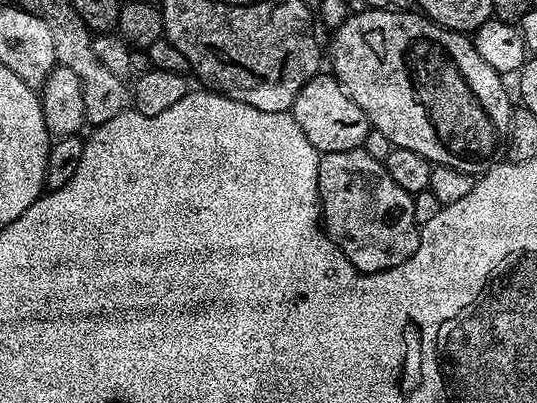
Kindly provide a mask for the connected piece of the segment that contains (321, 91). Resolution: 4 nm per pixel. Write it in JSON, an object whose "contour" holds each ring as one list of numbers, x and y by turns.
{"contour":[[319,72,308,80,308,84,304,84,304,88,300,88,292,116,296,124,300,124,300,132,308,136,308,144,312,144,319,155,359,149,372,129,368,116,364,116,364,108,360,108,360,104,356,104,356,100,344,92,342,85,330,72]]}

